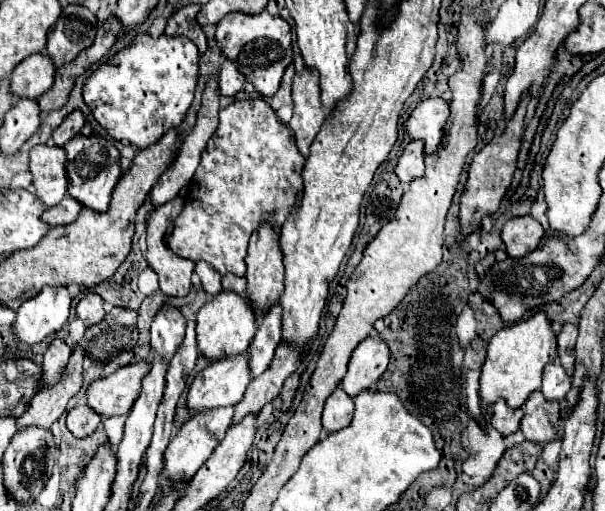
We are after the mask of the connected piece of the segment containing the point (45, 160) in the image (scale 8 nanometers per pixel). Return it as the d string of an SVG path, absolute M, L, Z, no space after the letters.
M35 145L31 149L31 173L35 195L47 205L57 205L67 195L65 151L57 145Z

